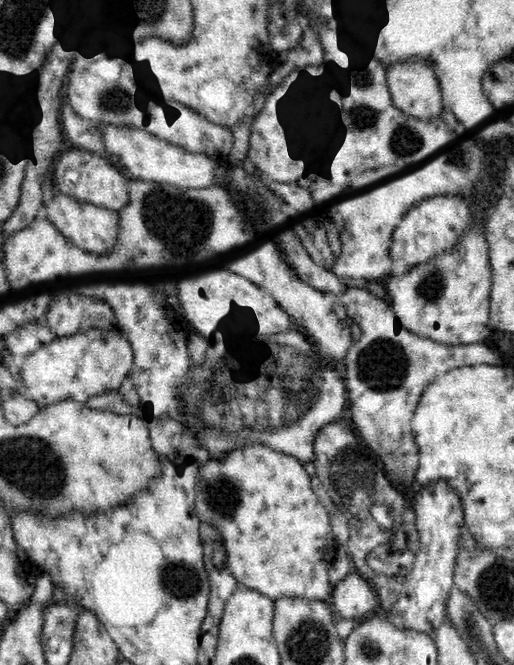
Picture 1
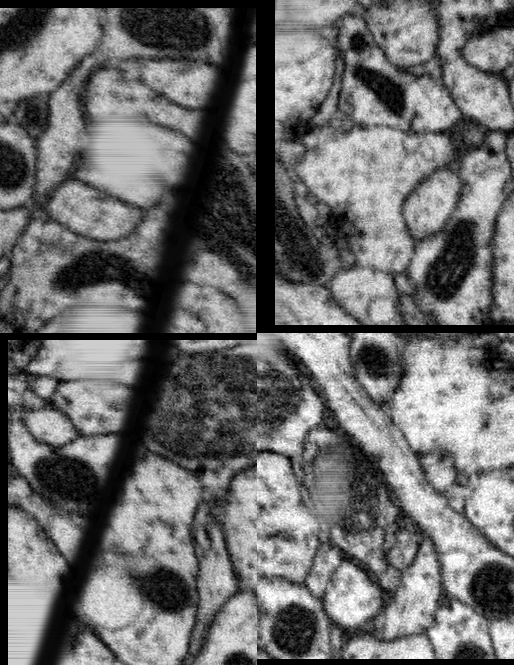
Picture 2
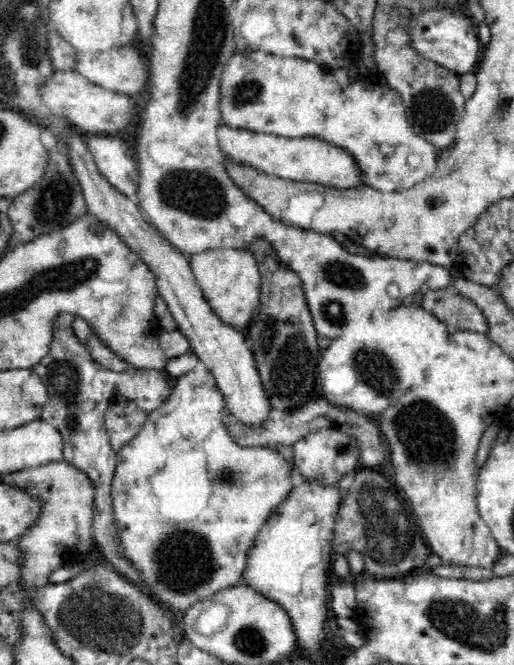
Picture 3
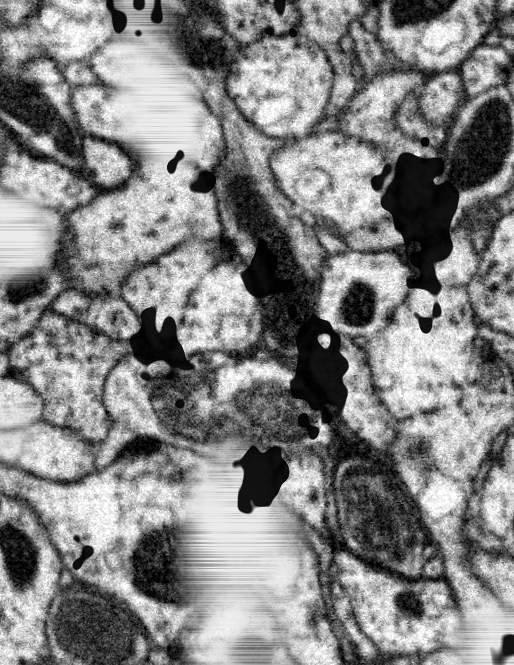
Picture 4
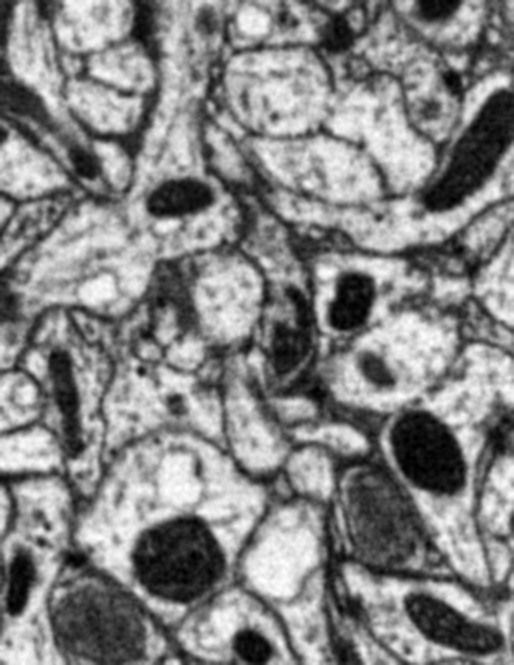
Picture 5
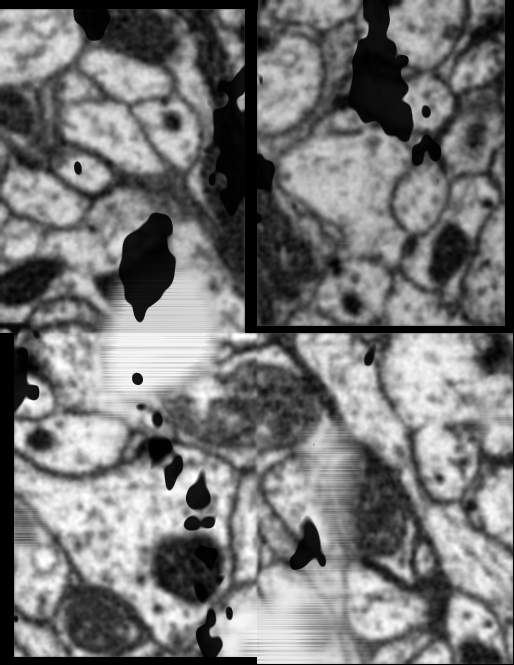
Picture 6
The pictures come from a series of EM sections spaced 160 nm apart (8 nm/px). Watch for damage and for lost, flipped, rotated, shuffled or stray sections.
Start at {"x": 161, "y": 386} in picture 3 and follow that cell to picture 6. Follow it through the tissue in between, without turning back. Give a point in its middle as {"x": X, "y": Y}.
{"x": 69, "y": 347}

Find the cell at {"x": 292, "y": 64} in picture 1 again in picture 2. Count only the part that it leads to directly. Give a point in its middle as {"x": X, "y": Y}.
{"x": 324, "y": 5}

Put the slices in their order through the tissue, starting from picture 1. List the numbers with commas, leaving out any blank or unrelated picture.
1, 2, 6, 4, 5, 3

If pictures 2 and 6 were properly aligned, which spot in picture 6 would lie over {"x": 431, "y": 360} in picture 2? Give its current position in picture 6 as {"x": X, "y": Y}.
{"x": 443, "y": 369}

